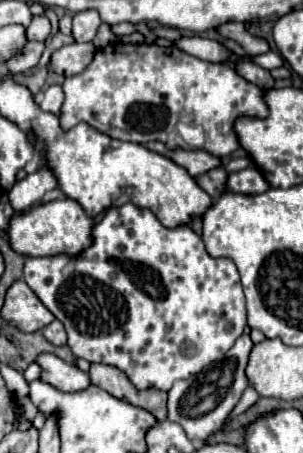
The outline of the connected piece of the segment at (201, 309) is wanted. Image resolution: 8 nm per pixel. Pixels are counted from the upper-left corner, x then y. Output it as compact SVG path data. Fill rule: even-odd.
M126 203L122 207L110 209L94 227L92 231L94 243L90 249L80 253L78 257L68 257L68 255L56 255L56 257L28 257L26 267L24 267L24 279L30 285L30 289L36 293L36 297L48 307L48 311L62 321L66 333L68 333L68 347L76 357L82 357L90 363L102 363L102 365L114 365L120 371L128 375L128 379L134 383L136 389L160 389L160 391L170 391L174 381L178 379L190 379L192 375L204 371L204 367L212 365L216 359L222 359L224 353L232 347L232 343L242 335L242 329L246 325L246 299L240 283L240 275L236 271L236 265L232 259L226 257L212 257L202 239L188 227L178 227L178 229L166 229L148 209L140 209L132 203Z

